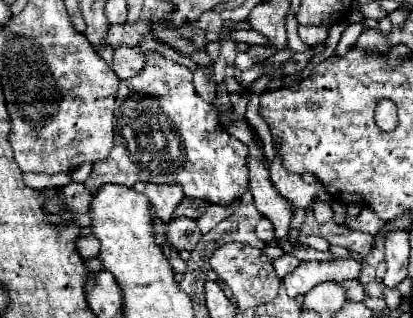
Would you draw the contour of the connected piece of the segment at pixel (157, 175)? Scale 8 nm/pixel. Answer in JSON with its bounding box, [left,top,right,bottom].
[84,51,248,205]

